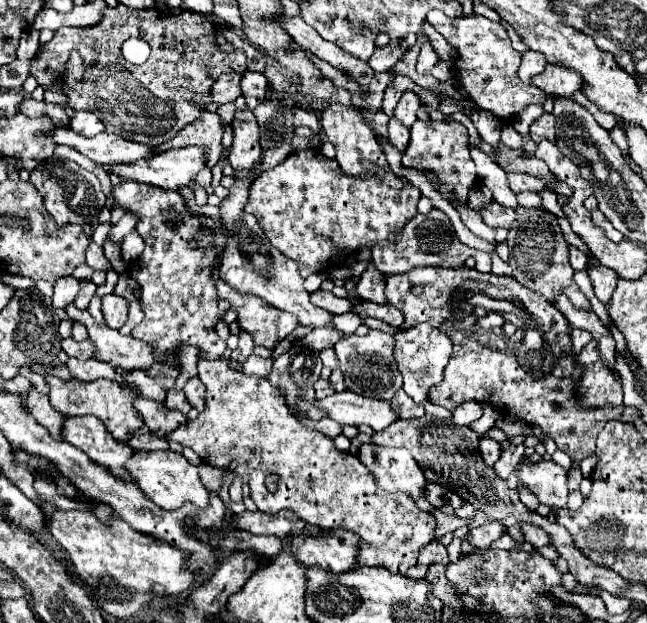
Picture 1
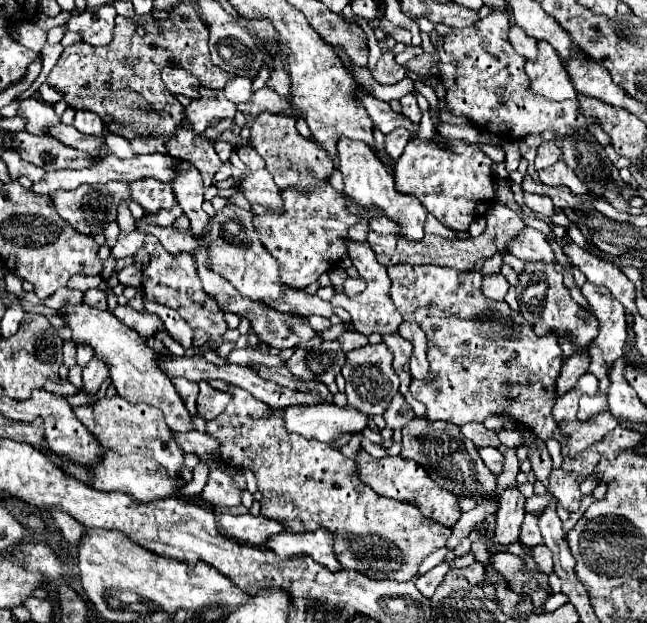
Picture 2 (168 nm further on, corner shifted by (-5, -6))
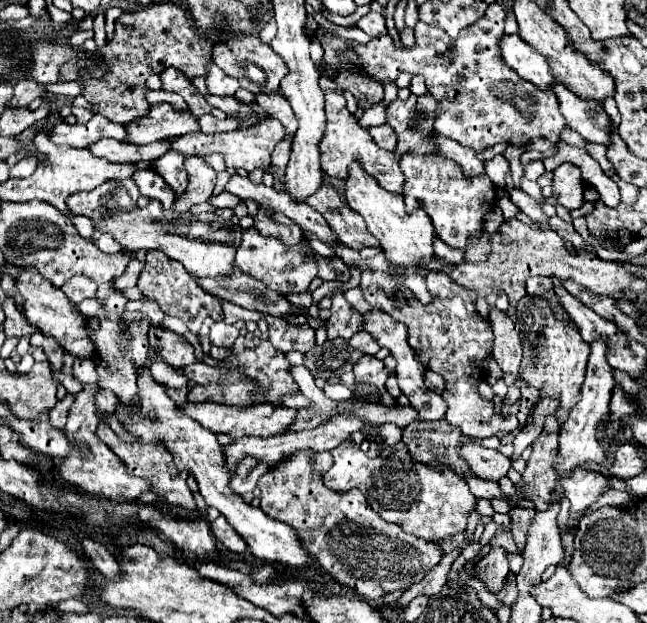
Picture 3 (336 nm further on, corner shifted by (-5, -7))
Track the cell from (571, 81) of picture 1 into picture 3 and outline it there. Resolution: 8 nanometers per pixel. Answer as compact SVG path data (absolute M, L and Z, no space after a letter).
M520 35L502 37L502 59L506 59L506 65L514 67L522 79L534 83L542 91L548 91L556 81L550 69L550 59L520 39Z

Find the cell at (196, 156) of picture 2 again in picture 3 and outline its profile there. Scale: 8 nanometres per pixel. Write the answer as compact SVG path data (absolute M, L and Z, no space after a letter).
M190 155L184 165L188 171L188 187L174 203L174 209L180 213L186 213L192 205L206 201L216 185L216 171L204 161L204 157Z

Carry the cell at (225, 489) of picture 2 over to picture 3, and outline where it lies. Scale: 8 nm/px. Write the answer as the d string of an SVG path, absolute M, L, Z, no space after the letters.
M258 463L258 467L256 467L248 477L238 477L238 475L234 475L232 481L230 481L232 491L238 493L238 495L244 495L244 493L248 493L248 491L254 491L256 481L266 473L266 467L268 467L266 463Z

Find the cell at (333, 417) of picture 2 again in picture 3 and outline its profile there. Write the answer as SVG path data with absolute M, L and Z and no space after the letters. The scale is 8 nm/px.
M186 403L184 413L190 415L194 421L198 421L202 427L214 431L214 433L226 433L234 439L242 437L242 435L254 435L254 437L274 437L274 435L282 435L288 431L290 425L294 425L298 411L290 409L290 407L274 407L270 403L260 403L260 405L248 405L248 407L230 407L230 405L222 405L222 403L200 403L200 405L192 405Z

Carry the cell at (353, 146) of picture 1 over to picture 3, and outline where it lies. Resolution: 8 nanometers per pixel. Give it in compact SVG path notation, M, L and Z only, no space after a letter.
M358 161L348 167L344 195L346 195L346 203L366 219L370 233L380 241L386 259L392 263L394 277L398 279L398 283L402 283L402 287L414 291L414 295L422 303L428 303L430 293L426 289L426 279L424 279L424 275L418 275L418 271L420 271L418 259L430 257L434 253L434 247L432 247L434 227L432 227L426 211L414 209L412 213L406 213L402 195L390 193L384 187L380 187L380 183L372 175L368 175Z

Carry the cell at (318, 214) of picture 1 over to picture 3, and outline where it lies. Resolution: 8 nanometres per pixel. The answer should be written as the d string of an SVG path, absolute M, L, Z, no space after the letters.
M246 229L242 243L236 251L236 267L252 277L256 277L258 281L262 281L266 287L282 293L282 295L290 295L290 293L302 293L308 289L308 285L312 283L312 279L318 273L318 259L316 259L316 251L312 249L308 239L302 239L300 245L288 247L284 243L280 243L280 239L276 237L268 237L262 235L258 229Z

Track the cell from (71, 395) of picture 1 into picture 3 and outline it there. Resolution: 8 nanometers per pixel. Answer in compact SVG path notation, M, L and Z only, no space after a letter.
M104 419L100 421L100 425L98 425L98 429L96 429L96 435L126 463L128 473L150 479L152 491L158 493L158 495L162 497L162 501L172 503L172 505L178 505L178 507L184 507L184 509L188 509L188 511L196 509L192 491L190 491L188 485L186 485L188 471L186 471L186 469L178 469L178 467L174 465L174 459L172 459L170 451L166 451L164 443L148 443L148 445L142 445L142 443L124 443L124 441L120 441L120 437L118 437L114 431L110 431L110 425L108 425Z

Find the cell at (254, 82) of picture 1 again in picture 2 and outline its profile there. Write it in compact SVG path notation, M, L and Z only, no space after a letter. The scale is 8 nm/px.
M236 76L236 78L232 78L232 80L226 82L224 94L226 94L226 98L228 98L230 102L234 102L234 104L248 102L250 96L254 94L254 92L252 92L252 82L250 82L248 78L244 78L244 76Z

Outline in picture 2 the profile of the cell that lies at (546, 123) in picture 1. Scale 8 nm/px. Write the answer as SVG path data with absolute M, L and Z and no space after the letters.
M544 142L540 144L538 154L536 154L536 170L552 166L558 160L560 160L560 148L554 142Z

